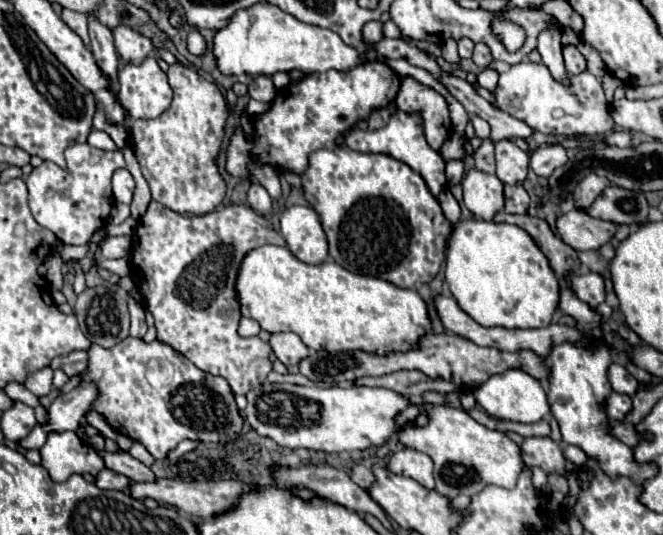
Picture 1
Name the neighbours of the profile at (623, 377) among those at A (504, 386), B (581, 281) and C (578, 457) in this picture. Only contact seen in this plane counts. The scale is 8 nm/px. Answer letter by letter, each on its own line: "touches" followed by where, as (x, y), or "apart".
A: apart
B: apart
C: apart

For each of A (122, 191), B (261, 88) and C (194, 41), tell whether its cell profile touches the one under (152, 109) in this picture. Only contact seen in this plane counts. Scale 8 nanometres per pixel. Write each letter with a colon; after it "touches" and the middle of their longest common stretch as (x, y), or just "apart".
A: apart
B: apart
C: apart

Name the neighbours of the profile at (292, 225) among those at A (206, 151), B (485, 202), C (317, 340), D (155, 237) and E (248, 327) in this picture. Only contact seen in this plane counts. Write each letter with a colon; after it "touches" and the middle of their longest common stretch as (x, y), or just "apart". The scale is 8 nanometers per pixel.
A: apart
B: apart
C: touches (304, 261)
D: touches (283, 237)
E: apart

